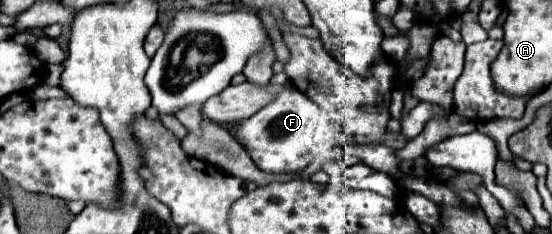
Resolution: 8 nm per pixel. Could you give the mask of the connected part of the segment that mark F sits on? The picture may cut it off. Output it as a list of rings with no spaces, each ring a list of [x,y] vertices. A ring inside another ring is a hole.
[[[281,89],[281,93],[257,111],[253,117],[243,119],[237,125],[235,139],[243,145],[243,149],[249,153],[253,163],[267,173],[291,173],[291,171],[303,171],[313,159],[313,133],[319,117],[319,107],[297,89]],[[293,149],[305,149],[305,151],[293,151]]]

